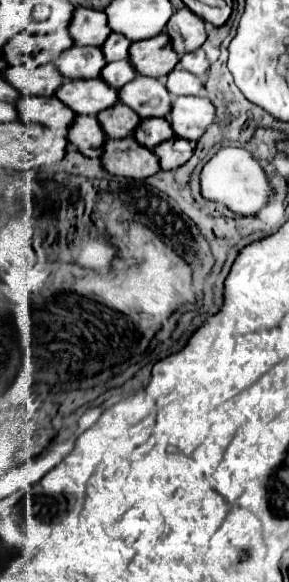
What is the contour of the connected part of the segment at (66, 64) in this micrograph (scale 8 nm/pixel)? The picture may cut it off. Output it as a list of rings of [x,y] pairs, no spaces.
[[[69,47],[61,57],[53,61],[63,77],[69,79],[93,79],[99,77],[105,67],[105,57],[99,47]]]

